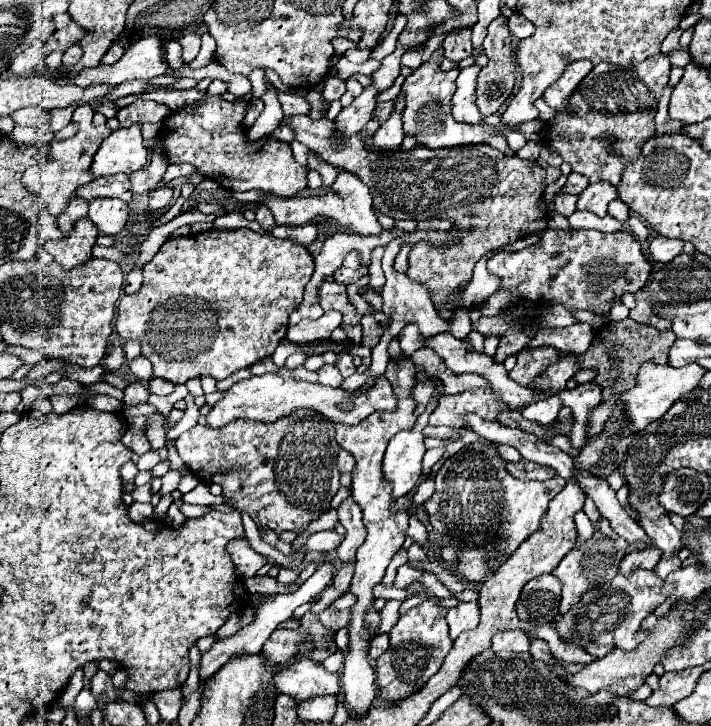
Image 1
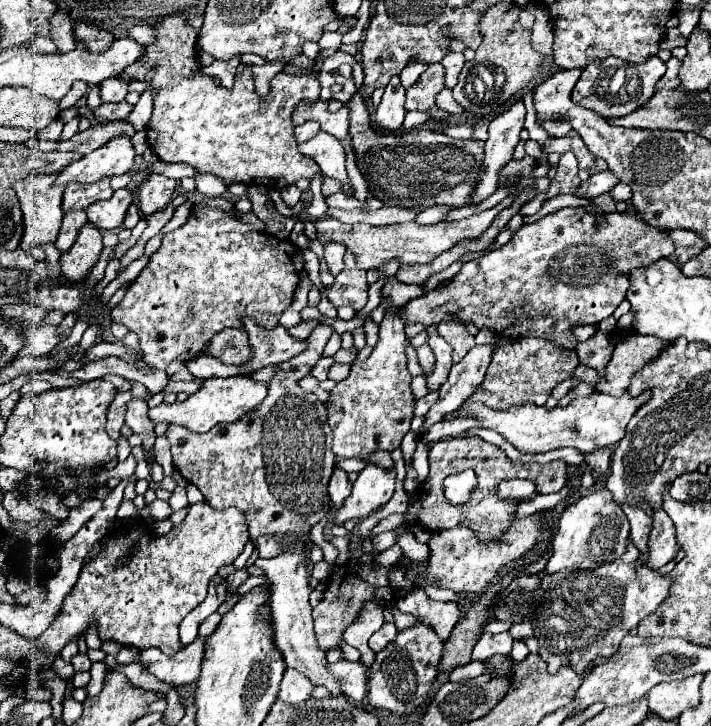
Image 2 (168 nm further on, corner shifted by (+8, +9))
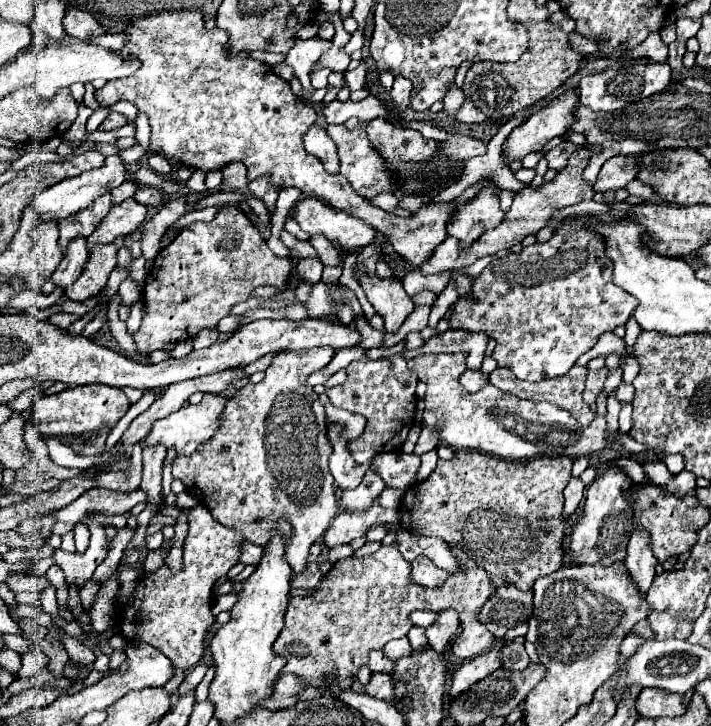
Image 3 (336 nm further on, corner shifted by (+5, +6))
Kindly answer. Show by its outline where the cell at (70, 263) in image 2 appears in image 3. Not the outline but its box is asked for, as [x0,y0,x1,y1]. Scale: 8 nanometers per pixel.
[66,244,116,302]

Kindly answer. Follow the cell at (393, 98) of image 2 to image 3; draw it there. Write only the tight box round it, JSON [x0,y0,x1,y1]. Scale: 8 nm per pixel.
[390,76,412,112]

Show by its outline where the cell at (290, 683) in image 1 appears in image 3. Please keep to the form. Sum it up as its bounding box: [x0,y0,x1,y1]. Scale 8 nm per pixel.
[362,672,392,700]

